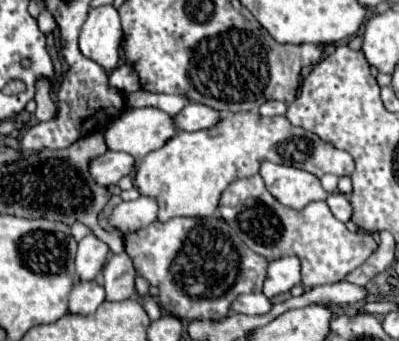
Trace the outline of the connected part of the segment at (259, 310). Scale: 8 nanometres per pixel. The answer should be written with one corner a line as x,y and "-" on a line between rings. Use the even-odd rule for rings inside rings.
242,294
232,304
232,312
240,314
266,314
270,308
272,302
264,294

